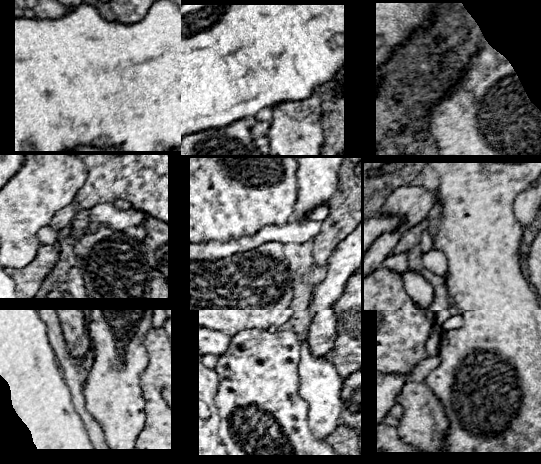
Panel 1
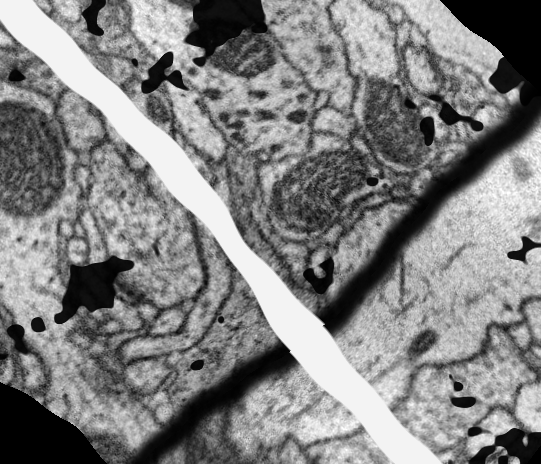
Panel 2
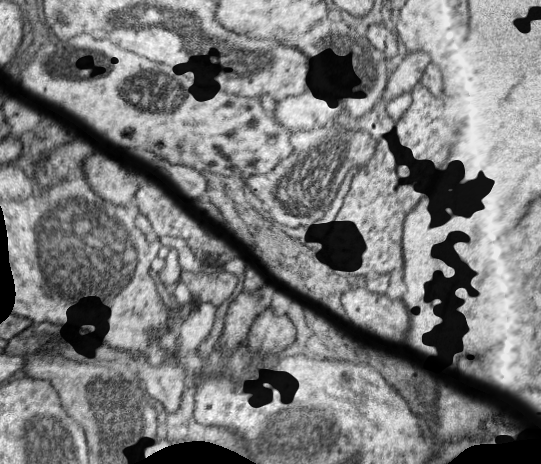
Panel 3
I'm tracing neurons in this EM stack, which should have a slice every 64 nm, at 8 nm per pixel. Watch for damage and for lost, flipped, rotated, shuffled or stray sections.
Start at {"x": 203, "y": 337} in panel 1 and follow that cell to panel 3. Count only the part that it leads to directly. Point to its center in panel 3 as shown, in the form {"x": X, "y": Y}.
{"x": 305, "y": 111}

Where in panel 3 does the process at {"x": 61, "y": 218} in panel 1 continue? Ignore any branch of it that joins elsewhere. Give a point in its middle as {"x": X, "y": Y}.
{"x": 432, "y": 77}

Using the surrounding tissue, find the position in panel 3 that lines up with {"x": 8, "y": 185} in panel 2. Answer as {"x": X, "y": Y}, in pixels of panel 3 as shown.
{"x": 94, "y": 290}

